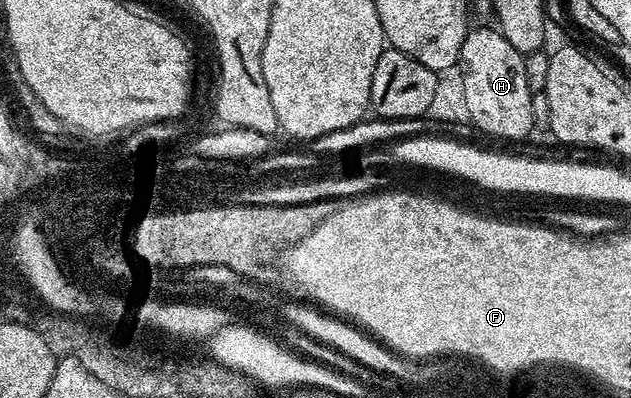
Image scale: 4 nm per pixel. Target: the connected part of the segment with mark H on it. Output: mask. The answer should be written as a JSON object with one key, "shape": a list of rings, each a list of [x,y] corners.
{"shape":[[[473,28],[463,41],[458,64],[462,75],[462,101],[472,126],[511,142],[533,134],[532,91],[526,82],[524,56],[499,30],[492,29]]]}

